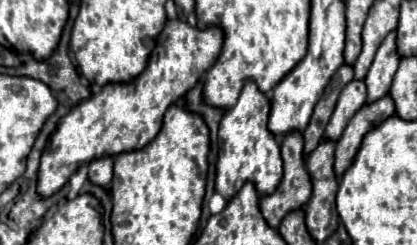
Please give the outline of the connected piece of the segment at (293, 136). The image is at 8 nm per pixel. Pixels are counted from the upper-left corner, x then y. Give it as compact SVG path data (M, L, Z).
M292 130L282 138L284 176L272 194L260 198L260 210L266 222L276 228L280 220L296 208L302 208L310 194L312 182L304 160L304 138L300 130Z

